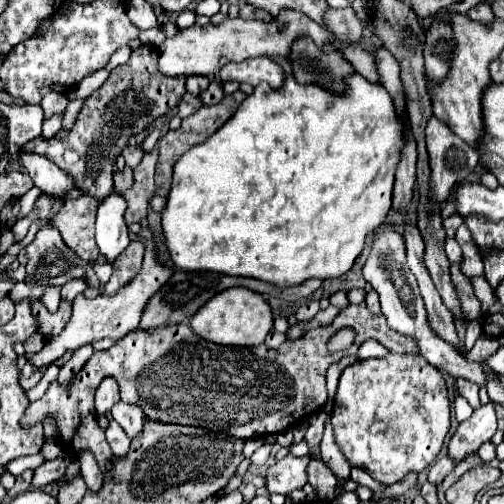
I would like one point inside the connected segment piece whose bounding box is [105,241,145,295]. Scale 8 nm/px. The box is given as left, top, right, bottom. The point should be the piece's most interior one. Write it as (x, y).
(127, 265)

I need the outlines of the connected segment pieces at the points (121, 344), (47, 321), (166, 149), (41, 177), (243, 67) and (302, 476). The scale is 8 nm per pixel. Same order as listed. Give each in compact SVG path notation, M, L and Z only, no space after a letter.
M365 303L349 305L329 327L307 331L295 341L285 341L279 349L269 349L265 345L215 345L197 337L187 323L149 331L137 329L119 339L115 347L95 351L67 387L53 381L47 393L27 407L21 417L21 427L41 425L51 417L57 425L61 447L73 457L81 451L91 451L101 473L109 475L109 463L113 457L107 457L109 444L105 431L97 423L94 395L101 379L113 377L119 383L121 401L137 403L147 419L203 427L241 439L275 435L323 407L327 399L327 367L347 355L345 351L327 353L327 337L343 327L355 331L355 347L361 347L367 339L375 339L393 353L417 353L417 343L413 343L413 339L391 331L385 317L371 313Z
M63 299L59 309L55 313L50 313L39 300L36 300L32 302L32 314L36 317L40 326L39 331L43 336L47 337L47 339L53 339L57 333L61 333L61 329L69 321L71 303Z
M225 95L221 103L209 105L209 107L201 107L197 113L193 113L193 115L187 117L187 119L183 119L183 123L181 123L181 127L179 127L177 131L169 131L169 133L165 133L165 135L161 137L161 141L159 141L159 165L161 165L161 173L155 175L155 181L157 181L157 187L159 187L159 189L157 189L159 195L163 195L163 197L167 195L169 183L171 183L171 171L173 171L173 165L177 163L177 159L179 159L185 151L189 151L191 147L203 143L205 137L213 135L213 133L237 111L237 107L239 107L239 101L235 99L235 95Z
M23 149L19 151L19 165L31 175L31 179L43 193L59 195L61 191L67 193L75 189L73 179L43 155L29 153Z
M253 57L241 63L227 63L219 71L219 79L221 83L251 83L253 87L257 87L259 83L267 83L273 89L279 89L283 85L283 69L271 57Z
M287 455L285 459L277 461L267 469L265 475L267 491L289 495L295 489L303 489L303 485L307 483L307 473L305 473L307 465L309 457L295 457L295 455Z

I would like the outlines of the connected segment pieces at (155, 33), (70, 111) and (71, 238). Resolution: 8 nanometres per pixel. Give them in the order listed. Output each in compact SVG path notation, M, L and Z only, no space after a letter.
M149 29L141 31L139 39L143 45L158 47L166 39L166 37L160 30Z
M70 100L62 121L61 131L69 131L74 125L84 100Z
M81 195L67 199L53 219L53 225L61 233L65 245L83 261L95 261L99 255L95 245L95 211L97 199Z

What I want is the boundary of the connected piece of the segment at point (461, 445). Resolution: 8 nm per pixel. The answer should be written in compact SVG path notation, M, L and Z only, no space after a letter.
M483 405L479 409L473 411L471 419L463 421L455 435L449 441L449 457L455 463L461 463L461 459L475 455L477 449L489 441L493 437L493 433L497 431L497 417L495 417L495 405Z

